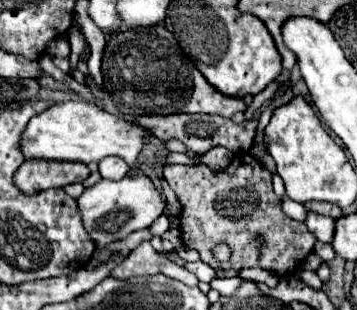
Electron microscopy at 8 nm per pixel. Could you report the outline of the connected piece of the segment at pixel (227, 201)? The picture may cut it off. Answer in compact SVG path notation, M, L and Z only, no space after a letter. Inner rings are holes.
M249 152L235 154L233 162L223 170L213 170L207 164L195 164L195 166L177 164L177 166L165 166L163 174L165 174L165 180L171 186L171 190L177 194L181 208L183 208L181 216L179 216L183 244L187 248L197 250L201 254L201 260L205 264L209 264L211 268L221 270L221 266L211 256L211 244L215 244L219 240L229 242L231 250L237 254L237 262L225 262L225 270L229 270L229 268L263 268L277 276L293 276L295 268L299 266L299 256L303 262L313 252L313 244L317 242L317 238L307 230L305 222L293 220L281 210L279 198L275 202L275 192L271 186L271 172L261 162L257 162ZM255 234L259 234L263 238L263 242L265 242L263 248L259 248L255 244L255 240L253 240Z

